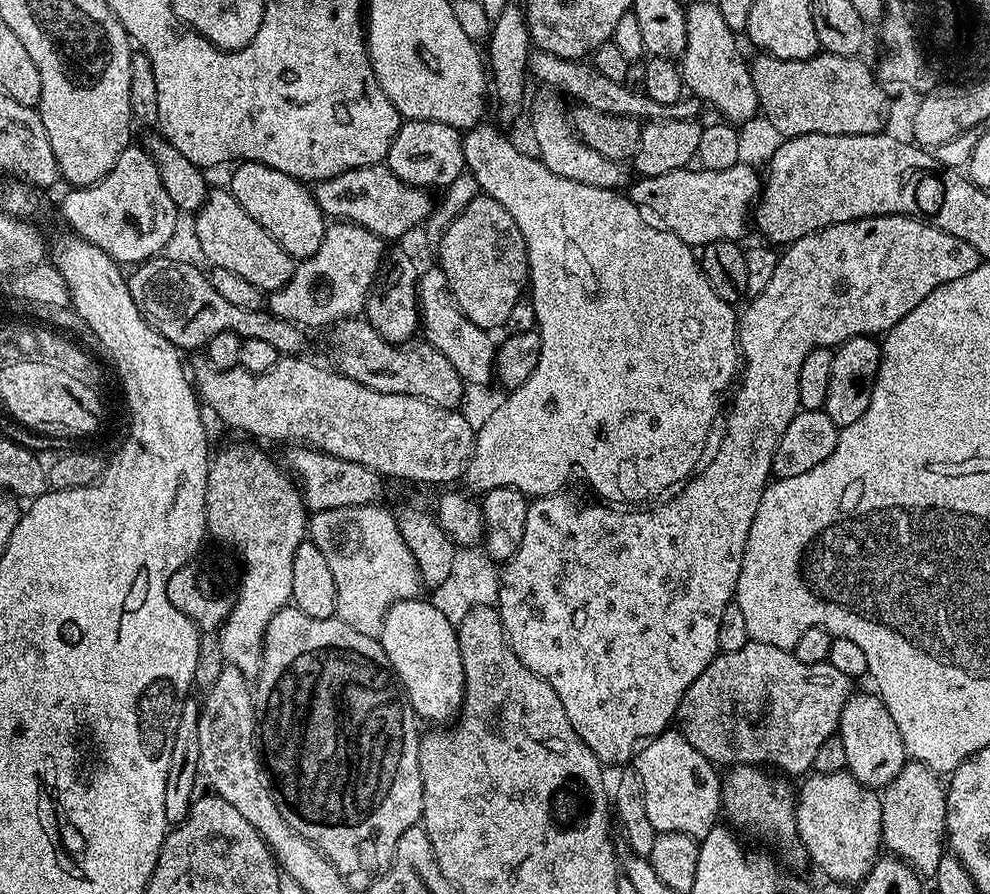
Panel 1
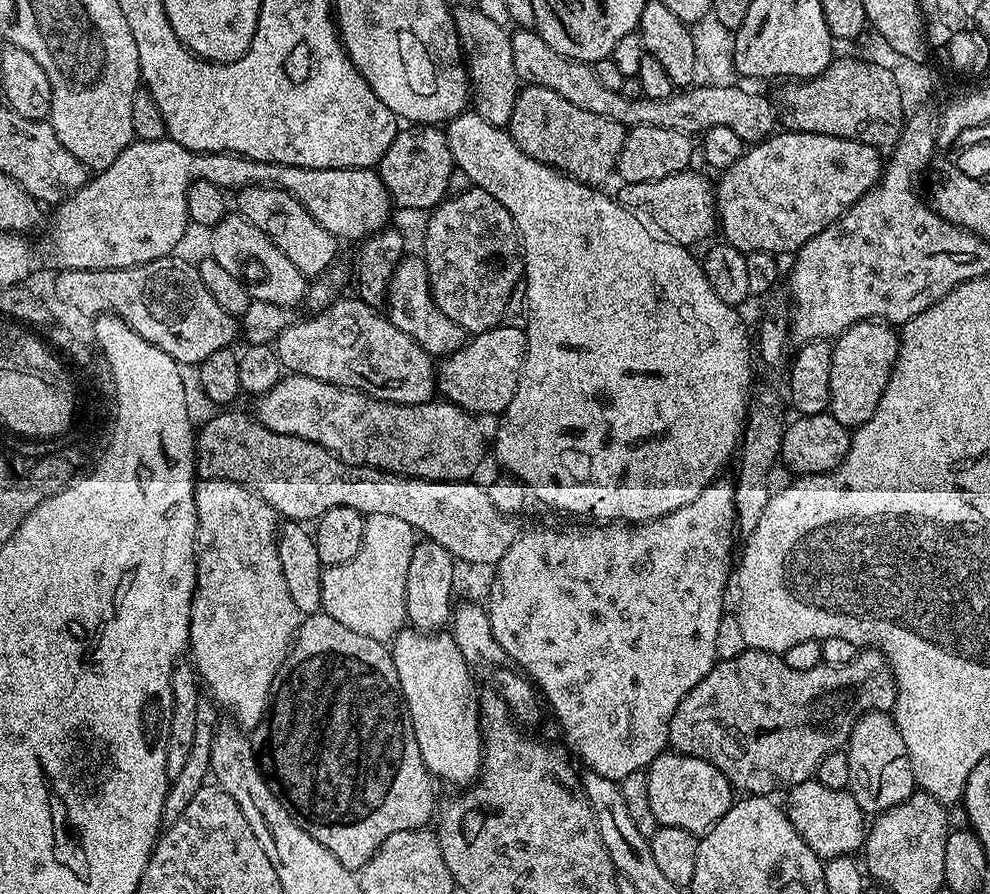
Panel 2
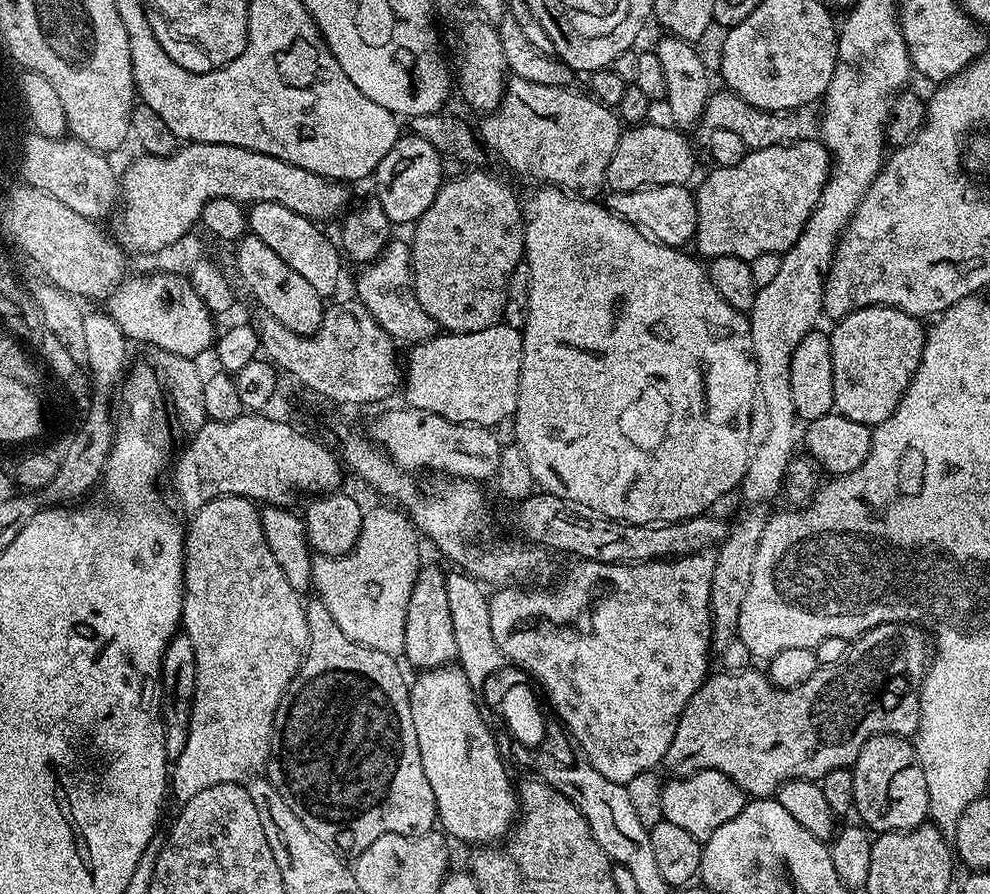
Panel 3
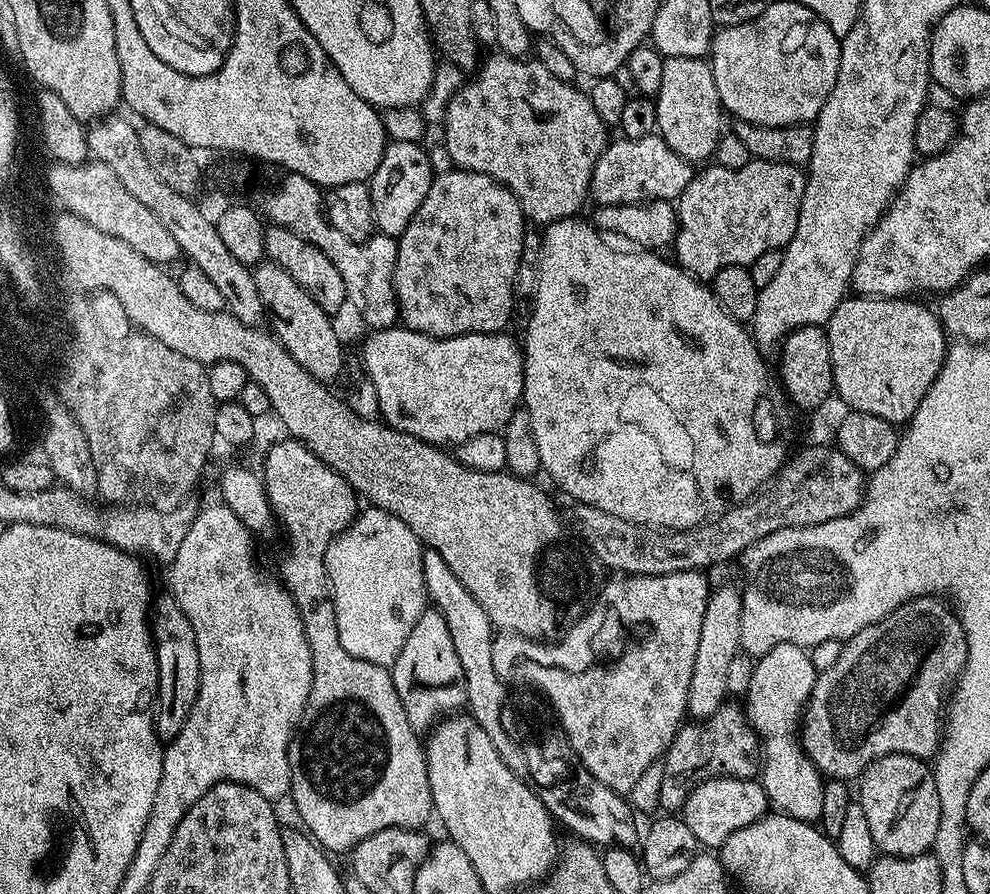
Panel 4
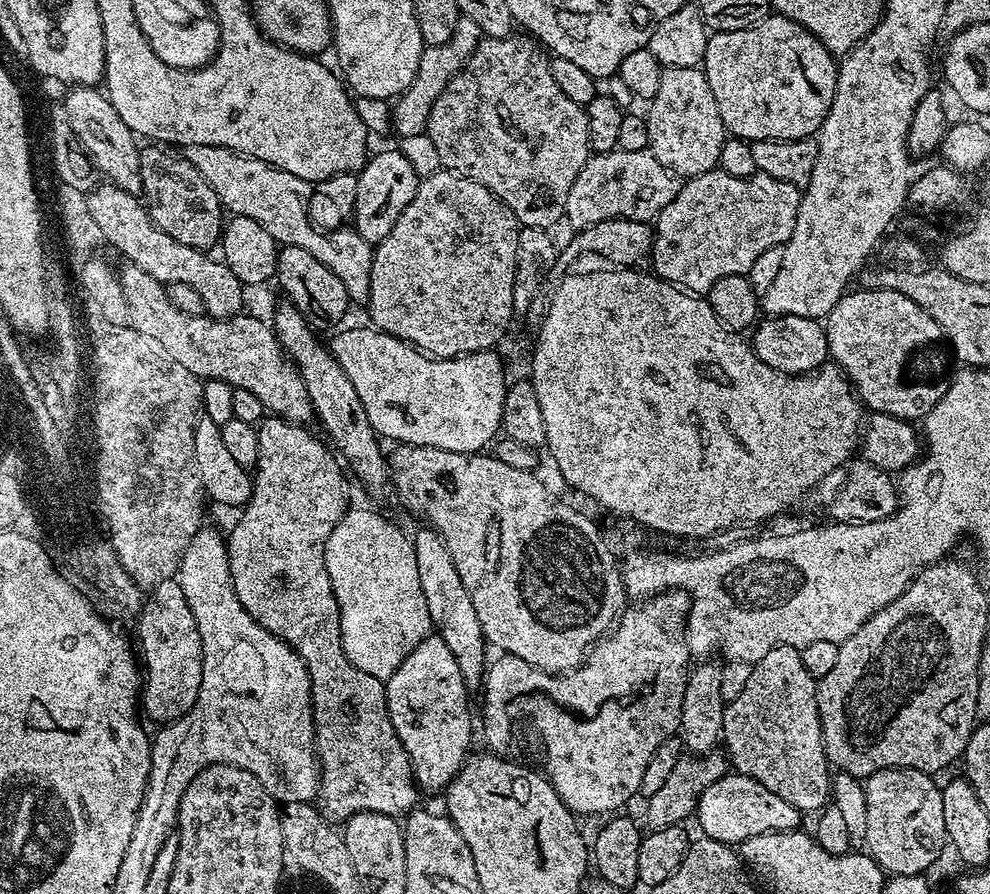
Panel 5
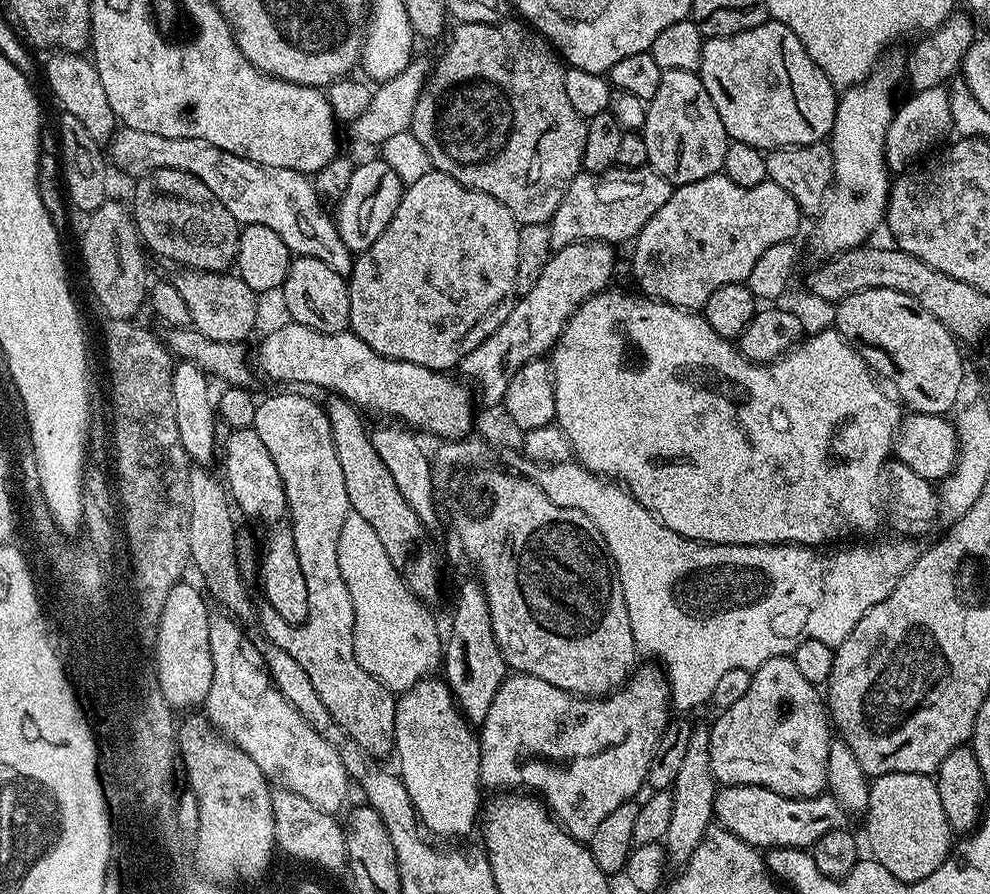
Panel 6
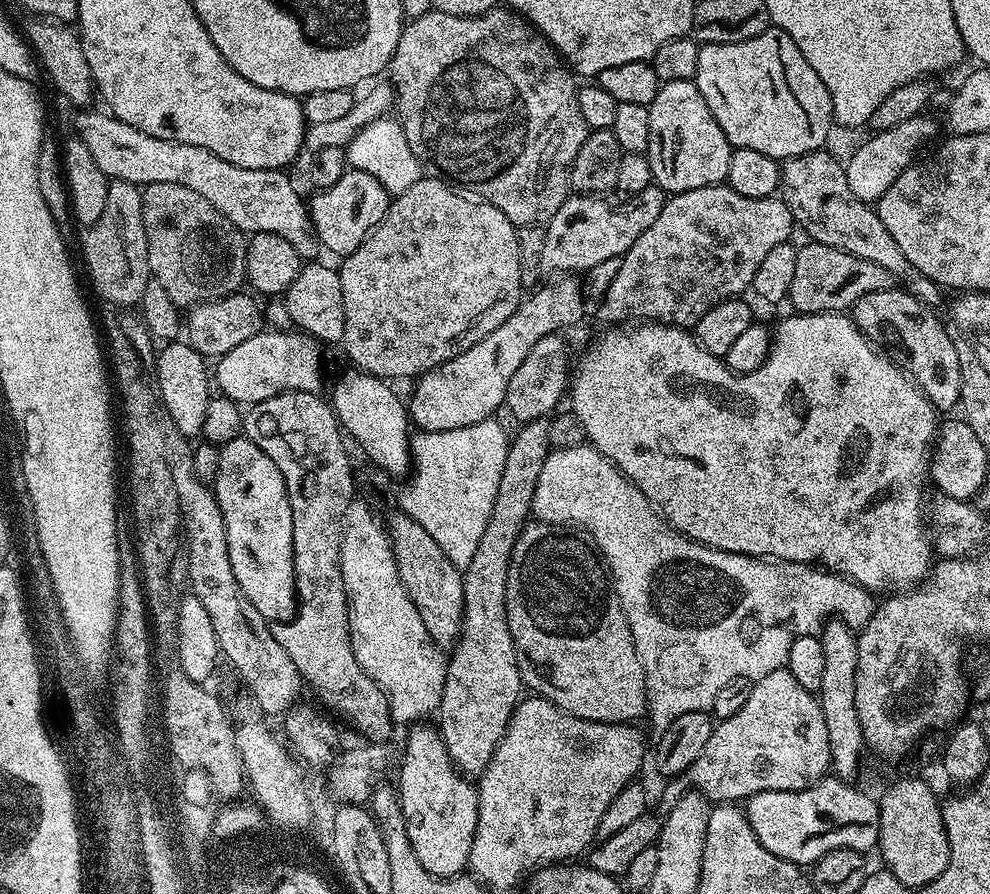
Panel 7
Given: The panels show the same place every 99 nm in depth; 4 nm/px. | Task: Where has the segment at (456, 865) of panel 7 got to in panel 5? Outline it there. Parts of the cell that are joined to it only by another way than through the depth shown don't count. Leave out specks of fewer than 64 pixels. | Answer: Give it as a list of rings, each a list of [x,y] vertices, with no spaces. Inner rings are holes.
[[[430,634],[398,666],[398,670],[386,682],[386,702],[388,717],[406,750],[412,763],[412,774],[421,789],[428,792],[443,793],[448,784],[460,773],[464,761],[468,759],[472,748],[472,712],[468,709],[470,689],[458,670],[458,662],[438,634]]]

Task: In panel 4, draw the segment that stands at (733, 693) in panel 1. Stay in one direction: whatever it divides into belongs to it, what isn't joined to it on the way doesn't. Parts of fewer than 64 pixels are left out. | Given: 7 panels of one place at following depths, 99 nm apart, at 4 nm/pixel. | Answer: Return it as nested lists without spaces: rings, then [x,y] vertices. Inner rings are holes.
[[[915,596],[910,602],[898,606],[898,610],[894,610],[886,618],[882,618],[873,624],[861,626],[858,634],[854,634],[848,640],[843,641],[843,646],[842,654],[838,654],[838,662],[834,662],[834,666],[830,666],[830,670],[817,675],[814,690],[810,694],[808,704],[804,707],[804,715],[798,733],[800,745],[803,746],[810,762],[814,762],[814,766],[820,772],[820,775],[833,780],[852,782],[859,778],[878,758],[883,756],[906,754],[922,761],[935,757],[942,739],[942,713],[946,708],[946,697],[955,685],[968,657],[966,634],[962,630],[960,619],[956,617],[951,607],[943,599],[935,596]],[[726,702],[707,720],[685,722],[670,742],[662,757],[662,794],[660,808],[676,814],[684,807],[684,800],[702,780],[717,780],[720,776],[751,780],[762,772],[762,745],[756,731],[748,724],[748,717],[739,703]]]

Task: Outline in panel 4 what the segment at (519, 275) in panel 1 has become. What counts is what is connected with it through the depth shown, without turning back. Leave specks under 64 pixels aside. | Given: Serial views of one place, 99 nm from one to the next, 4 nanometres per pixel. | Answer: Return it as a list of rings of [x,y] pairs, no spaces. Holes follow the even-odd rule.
[[[467,170],[441,172],[435,177],[426,194],[422,198],[422,206],[418,206],[418,214],[410,218],[410,226],[398,237],[398,258],[392,275],[392,285],[396,291],[396,305],[400,307],[399,319],[403,327],[412,328],[415,332],[425,332],[427,336],[461,336],[471,332],[502,332],[509,326],[508,319],[512,316],[512,296],[517,295],[516,275],[520,269],[520,259],[524,256],[524,233],[526,221],[524,211],[514,198],[514,194],[503,184],[486,174],[478,174]]]

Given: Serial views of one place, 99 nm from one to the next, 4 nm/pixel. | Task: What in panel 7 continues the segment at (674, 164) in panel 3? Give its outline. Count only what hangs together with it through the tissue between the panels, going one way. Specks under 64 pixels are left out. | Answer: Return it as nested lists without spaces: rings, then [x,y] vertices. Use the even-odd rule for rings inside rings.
[[[653,186],[642,190],[637,196],[624,196],[617,204],[608,199],[612,198],[601,198],[596,194],[572,194],[562,202],[562,206],[558,206],[558,210],[544,228],[540,267],[545,273],[580,274],[576,272],[596,268],[599,264],[606,263],[607,260],[619,261],[620,257],[625,256],[630,250],[630,246],[634,246],[634,242],[638,242],[638,238],[642,238],[643,232],[654,223],[654,218],[658,218],[658,214],[662,214],[666,193],[663,188]]]

